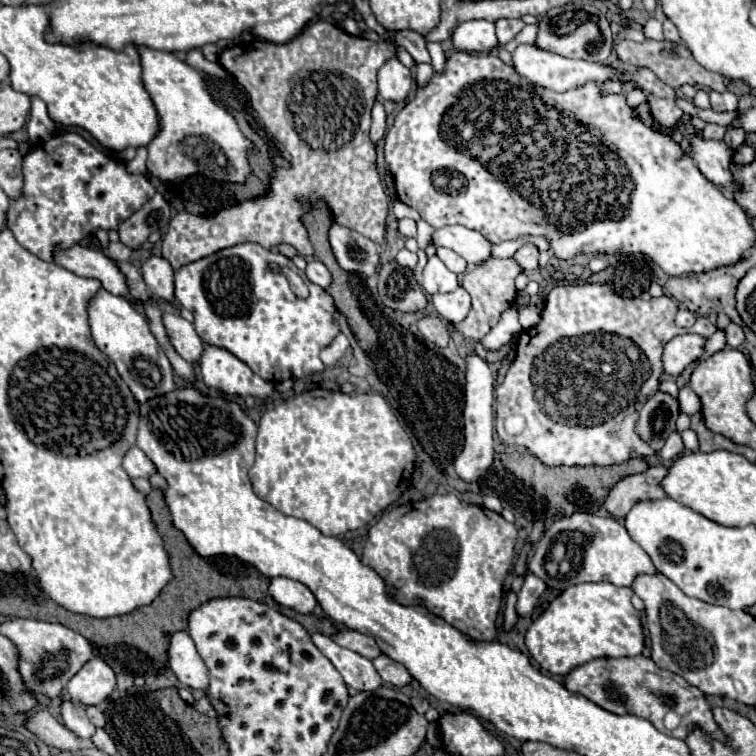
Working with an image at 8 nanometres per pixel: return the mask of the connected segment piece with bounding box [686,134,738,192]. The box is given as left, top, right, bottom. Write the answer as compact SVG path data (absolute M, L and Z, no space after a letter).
M692 134L688 136L688 146L690 146L690 156L698 170L716 186L720 186L724 192L738 190L738 184L734 182L728 162L734 154L732 148L726 146L722 140L708 140L702 134Z

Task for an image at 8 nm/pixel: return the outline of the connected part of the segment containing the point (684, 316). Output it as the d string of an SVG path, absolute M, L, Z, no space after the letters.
M680 308L680 310L678 310L676 324L678 324L680 328L690 328L694 322L696 322L696 314L694 314L694 312L688 312L686 308Z

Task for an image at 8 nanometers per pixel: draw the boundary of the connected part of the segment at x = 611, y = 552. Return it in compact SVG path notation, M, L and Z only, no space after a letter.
M576 512L552 522L540 542L534 546L534 554L528 560L528 572L542 578L550 588L566 590L580 582L612 582L616 586L630 586L642 572L656 572L648 554L628 536L626 528L612 516L600 518L594 514Z

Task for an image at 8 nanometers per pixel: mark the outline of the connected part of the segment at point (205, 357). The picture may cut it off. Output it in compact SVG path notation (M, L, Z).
M206 344L200 356L202 378L208 386L226 394L264 398L272 392L272 384L254 374L242 360L230 354L226 348Z

